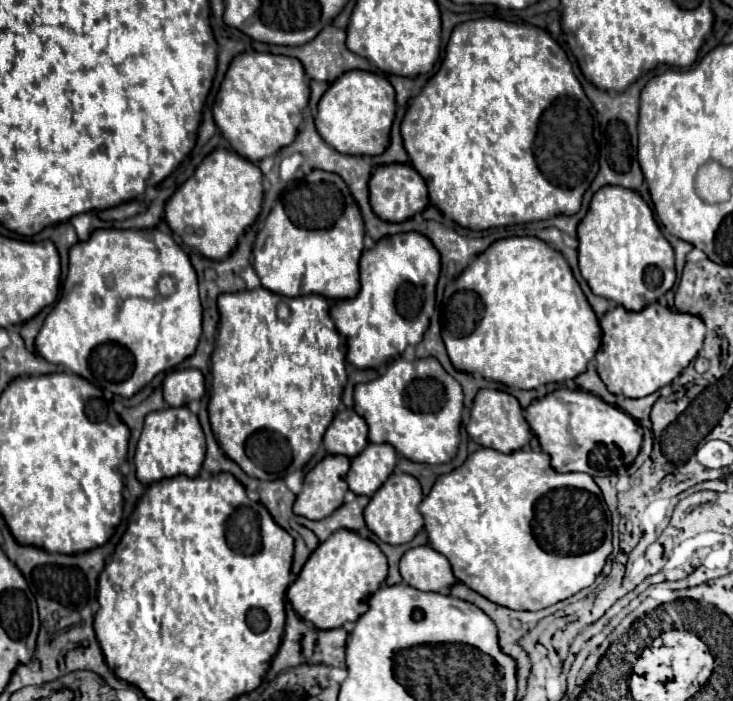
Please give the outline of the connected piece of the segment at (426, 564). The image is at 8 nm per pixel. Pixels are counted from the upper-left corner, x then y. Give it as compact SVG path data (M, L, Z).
M429 545L409 549L401 557L399 567L403 581L419 591L449 593L449 587L457 583L447 557L443 557Z

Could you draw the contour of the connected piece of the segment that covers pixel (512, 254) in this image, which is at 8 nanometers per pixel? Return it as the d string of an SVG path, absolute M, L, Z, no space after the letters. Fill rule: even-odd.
M509 237L495 241L445 289L445 303L443 343L453 367L507 387L537 389L539 385L575 379L587 371L587 363L601 345L597 315L573 277L569 263L559 251L537 237Z

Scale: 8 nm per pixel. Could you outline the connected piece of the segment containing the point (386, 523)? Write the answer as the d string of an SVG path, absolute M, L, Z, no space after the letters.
M395 471L365 507L365 523L383 543L389 543L389 545L409 543L417 535L417 531L423 527L423 517L419 513L421 499L423 499L423 491L417 479L413 479L413 475Z

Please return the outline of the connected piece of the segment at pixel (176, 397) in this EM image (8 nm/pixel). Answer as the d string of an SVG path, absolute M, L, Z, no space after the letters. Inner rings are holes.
M199 369L169 371L163 381L163 397L167 405L181 407L205 395L205 381Z

